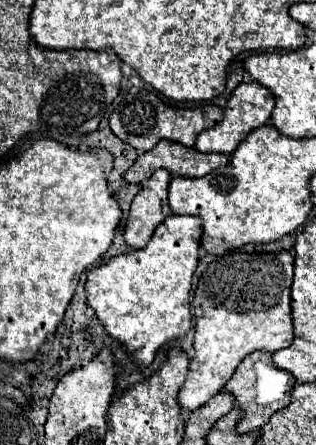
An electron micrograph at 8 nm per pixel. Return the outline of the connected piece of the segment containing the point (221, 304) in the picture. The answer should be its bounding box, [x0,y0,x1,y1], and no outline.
[178,244,294,410]

